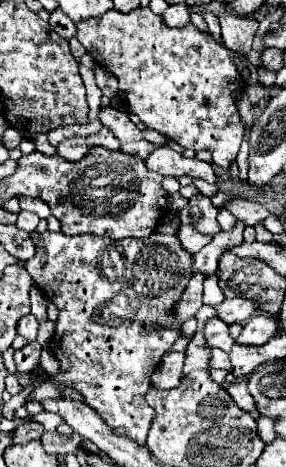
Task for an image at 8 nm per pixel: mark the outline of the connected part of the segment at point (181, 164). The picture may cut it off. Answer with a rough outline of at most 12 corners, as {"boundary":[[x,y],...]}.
{"boundary":[[163,145],[145,159],[165,177],[201,177],[215,183],[209,163]]}

